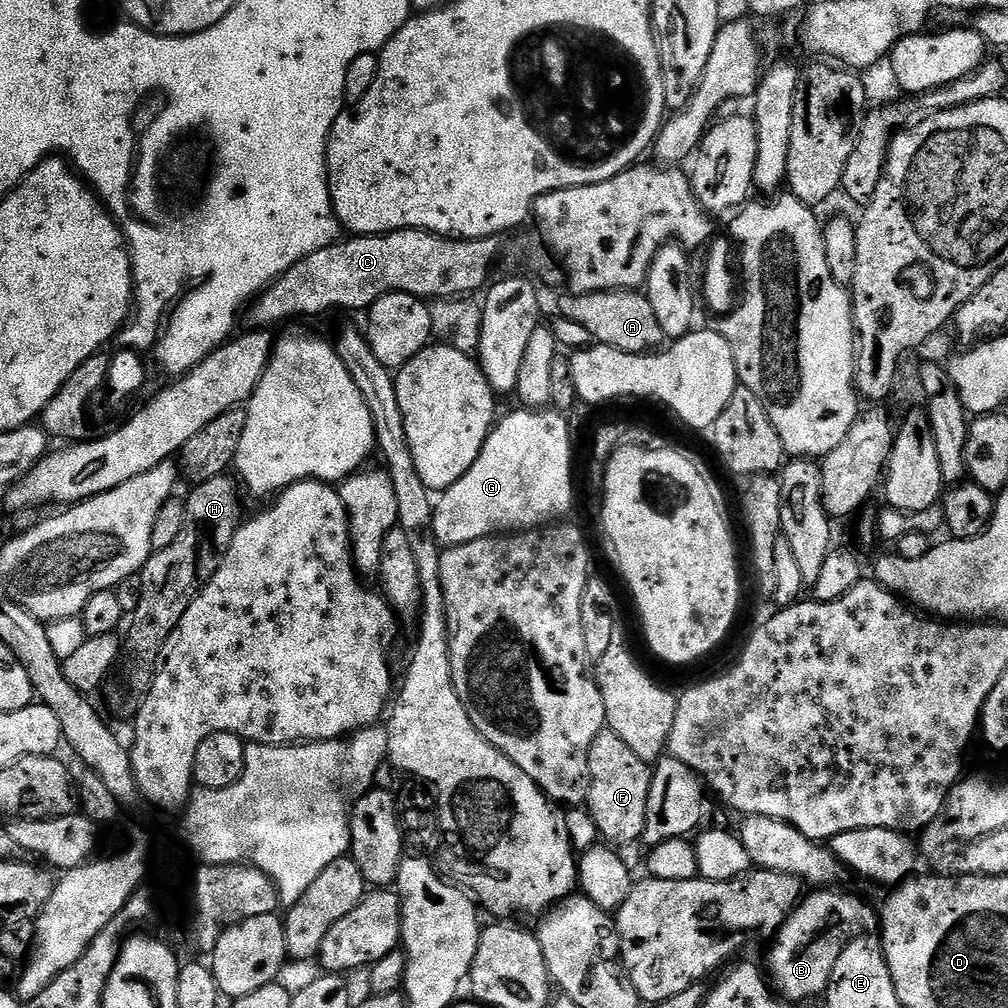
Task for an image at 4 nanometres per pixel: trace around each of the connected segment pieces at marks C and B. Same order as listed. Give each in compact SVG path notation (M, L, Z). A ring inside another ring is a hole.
M407 228L397 232L383 232L380 236L352 234L347 238L349 240L340 238L322 250L314 250L314 254L302 258L302 262L292 266L284 276L279 276L268 285L247 305L247 327L252 330L272 330L275 329L275 324L280 324L283 320L292 320L295 316L320 316L331 308L363 313L374 302L378 302L378 298L391 292L418 296L425 302L464 298L472 294L468 292L476 292L489 283L488 275L500 256L501 241L494 236L488 236L484 240L453 240L451 236L435 236L433 232Z
M812 890L803 897L796 909L786 918L771 941L766 972L775 991L789 1002L808 1000L811 996L823 997L828 990L834 962L838 962L841 947L859 936L875 933L878 912L864 900L847 896L840 890Z

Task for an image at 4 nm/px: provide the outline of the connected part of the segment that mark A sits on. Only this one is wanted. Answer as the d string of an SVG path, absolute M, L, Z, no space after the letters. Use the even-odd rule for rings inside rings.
M639 291L582 292L567 295L560 300L559 315L565 316L570 322L578 322L578 326L583 326L596 344L605 344L615 350L648 354L665 343L664 331L662 326L658 326L658 318L650 307L647 295Z

